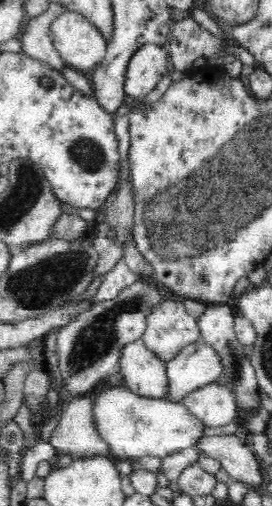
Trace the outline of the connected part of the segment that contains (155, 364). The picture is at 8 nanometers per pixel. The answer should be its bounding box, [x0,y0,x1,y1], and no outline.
[118,339,170,400]

